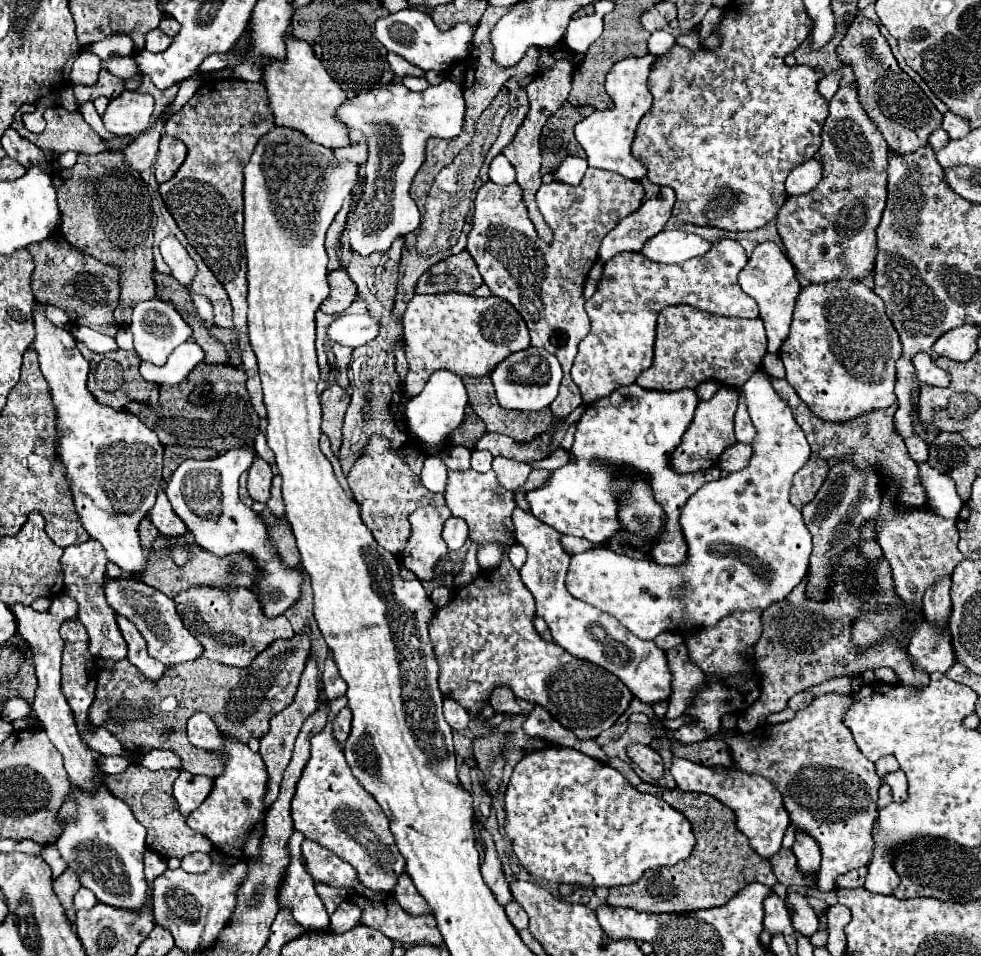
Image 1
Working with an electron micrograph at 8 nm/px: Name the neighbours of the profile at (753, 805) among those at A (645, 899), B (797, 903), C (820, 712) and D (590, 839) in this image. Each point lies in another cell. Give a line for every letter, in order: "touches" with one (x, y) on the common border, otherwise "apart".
A: touches (734, 821)
B: apart
C: touches (773, 784)
D: apart

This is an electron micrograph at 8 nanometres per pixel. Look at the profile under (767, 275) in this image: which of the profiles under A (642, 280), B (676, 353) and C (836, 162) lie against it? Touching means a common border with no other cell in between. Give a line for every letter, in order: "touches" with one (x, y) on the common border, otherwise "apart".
A: touches (746, 292)
B: touches (765, 332)
C: touches (791, 262)

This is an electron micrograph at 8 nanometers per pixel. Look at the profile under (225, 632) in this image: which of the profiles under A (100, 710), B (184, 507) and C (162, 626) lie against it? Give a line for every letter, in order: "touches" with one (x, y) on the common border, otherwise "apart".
A: touches (252, 660)
B: touches (261, 606)
C: touches (187, 628)

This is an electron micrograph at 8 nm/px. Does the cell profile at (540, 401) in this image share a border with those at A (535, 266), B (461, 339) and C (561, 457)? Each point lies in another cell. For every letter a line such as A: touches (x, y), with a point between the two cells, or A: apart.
A: touches (559, 364)
B: touches (507, 357)
C: apart

